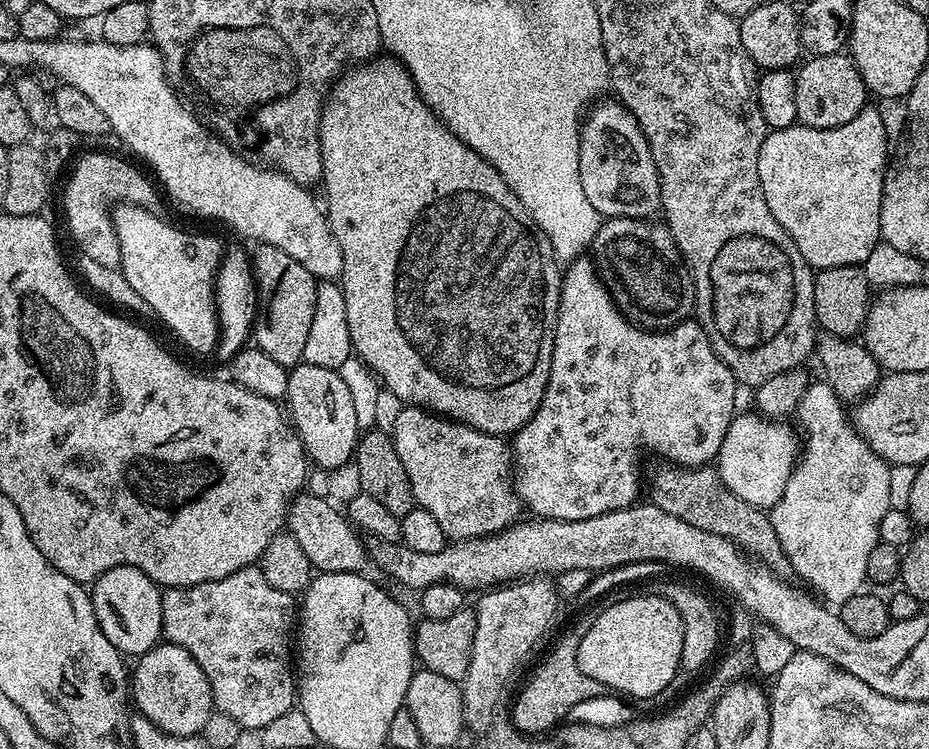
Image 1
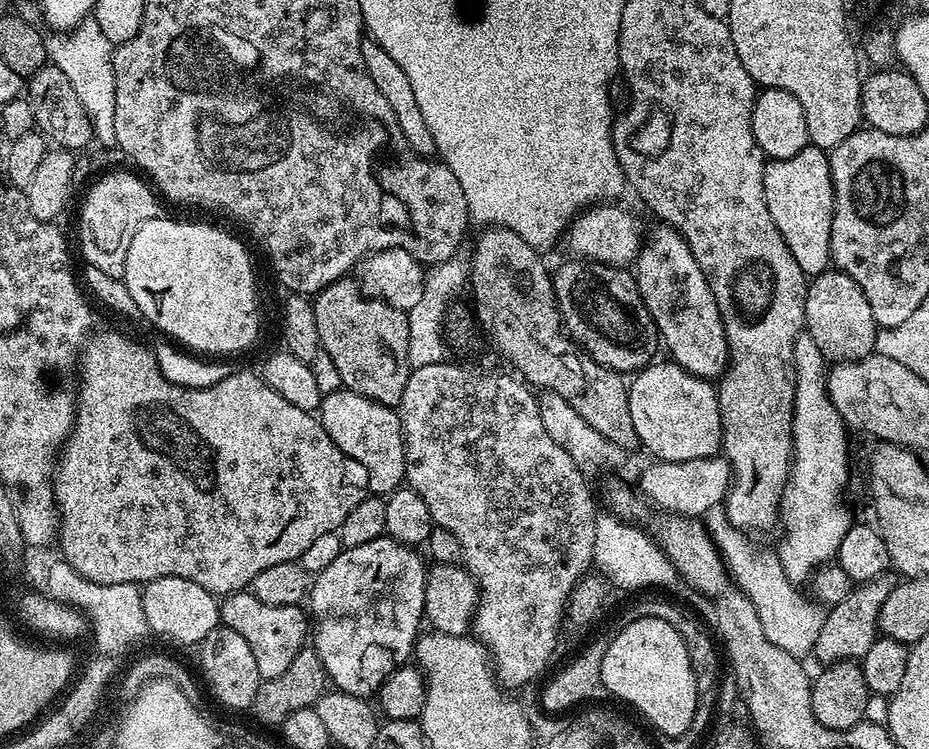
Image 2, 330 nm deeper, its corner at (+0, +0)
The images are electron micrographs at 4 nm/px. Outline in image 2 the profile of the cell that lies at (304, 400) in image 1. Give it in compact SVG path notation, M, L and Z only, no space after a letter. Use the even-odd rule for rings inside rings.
M341 390L331 392L329 396L321 399L318 419L326 430L326 434L330 434L334 446L338 446L338 450L342 450L342 454L346 454L350 458L354 458L354 462L362 462L362 466L366 466L369 493L384 498L405 483L404 428L400 425L400 413L396 408L387 408L385 404L374 402L357 392Z

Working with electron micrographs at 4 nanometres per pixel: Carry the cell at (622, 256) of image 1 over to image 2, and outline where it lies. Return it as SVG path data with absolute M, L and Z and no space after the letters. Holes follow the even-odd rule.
M568 258L560 269L555 269L552 285L565 332L583 352L590 354L590 358L618 373L632 374L645 367L655 357L652 355L656 352L656 344L658 348L656 324L652 320L650 310L646 310L642 302L636 277L631 271L610 264L589 262L587 259Z

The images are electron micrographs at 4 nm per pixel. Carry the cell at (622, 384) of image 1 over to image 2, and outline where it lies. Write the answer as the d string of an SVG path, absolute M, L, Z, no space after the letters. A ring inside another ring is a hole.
M657 362L649 363L647 366L639 369L631 377L630 392L633 397L640 396L640 404L638 400L638 440L648 452L653 452L653 457L656 460L673 460L674 462L686 462L690 458L706 458L707 456L717 455L721 451L720 443L720 407L718 406L718 391L717 385L711 380L703 380L701 376L690 374L684 367L675 362L667 362L668 364L656 364Z

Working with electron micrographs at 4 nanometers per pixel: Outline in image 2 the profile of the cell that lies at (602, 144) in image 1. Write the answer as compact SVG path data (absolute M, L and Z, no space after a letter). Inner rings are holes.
M656 226L652 233L647 233L641 243L634 261L636 285L642 294L642 302L646 310L650 310L652 320L656 324L659 339L668 347L668 352L675 363L680 364L690 374L701 376L703 380L715 381L723 376L728 366L728 343L722 326L722 318L718 310L718 302L714 302L714 294L704 277L704 271L698 266L690 246L683 236L671 226Z

